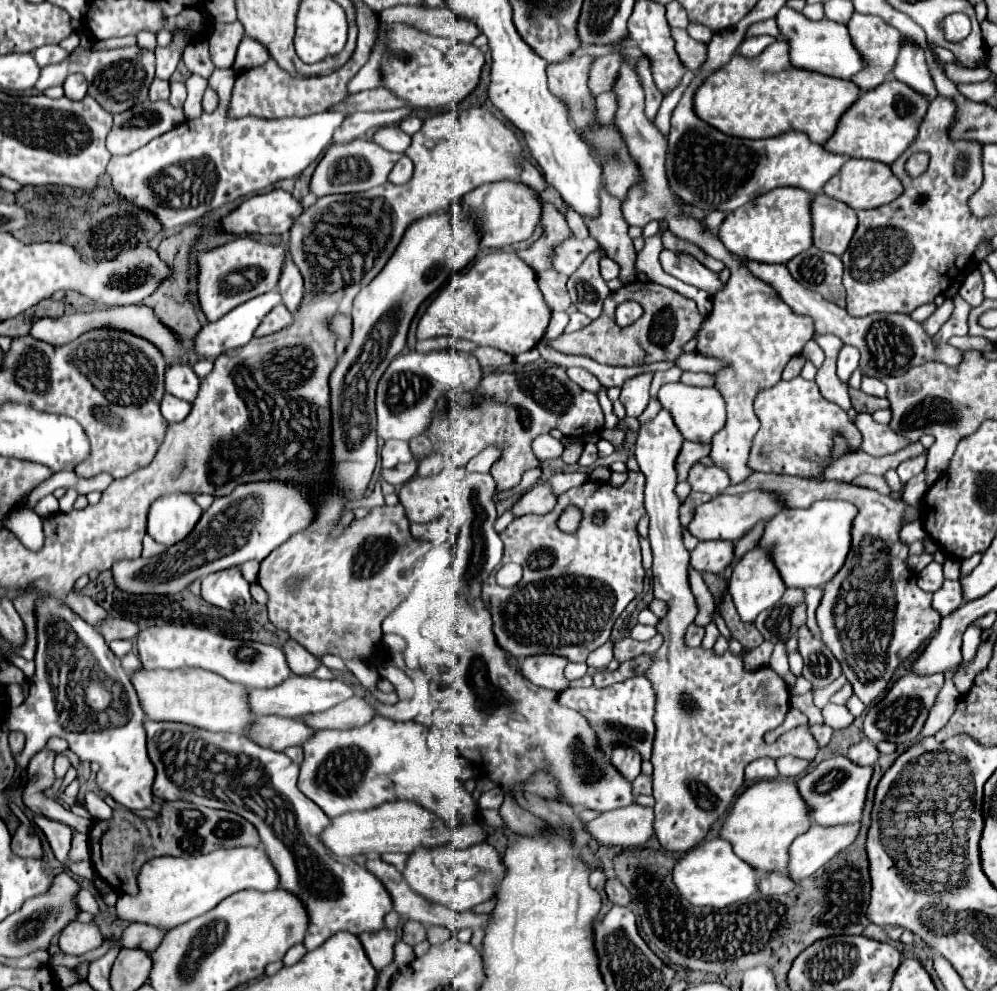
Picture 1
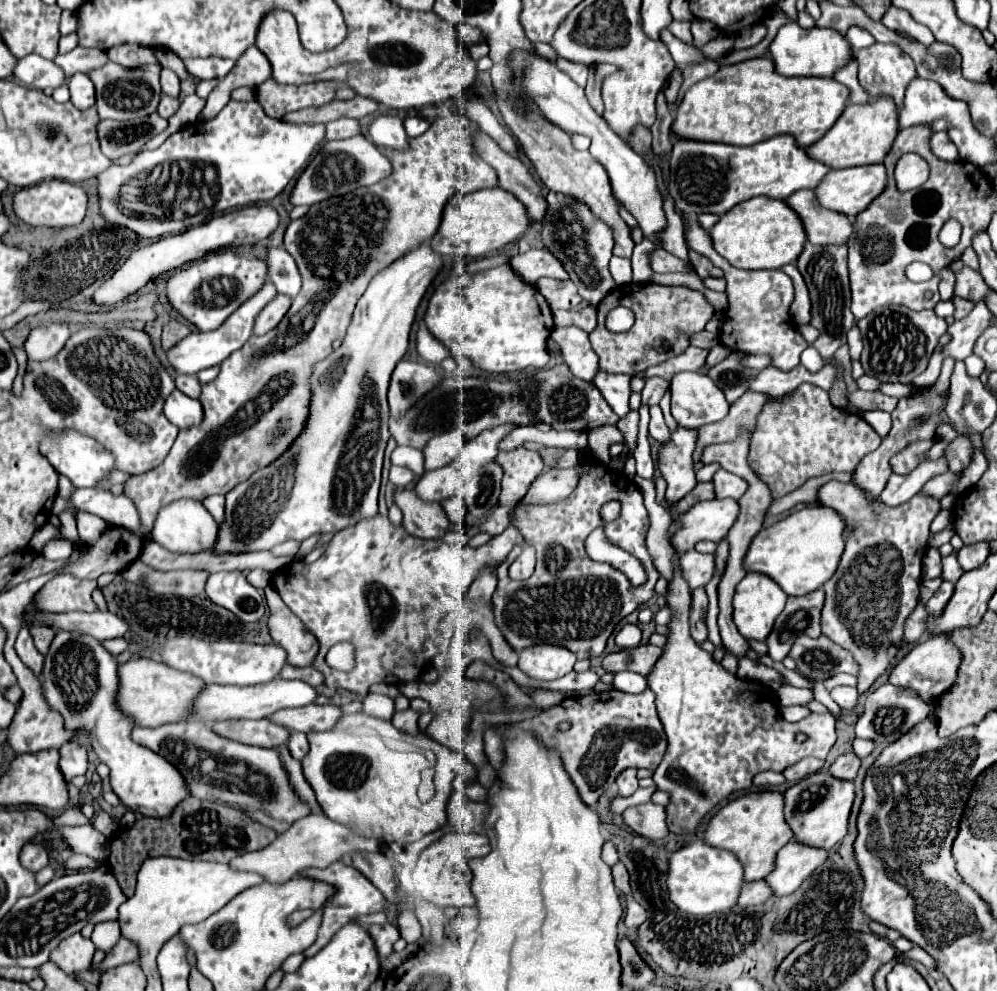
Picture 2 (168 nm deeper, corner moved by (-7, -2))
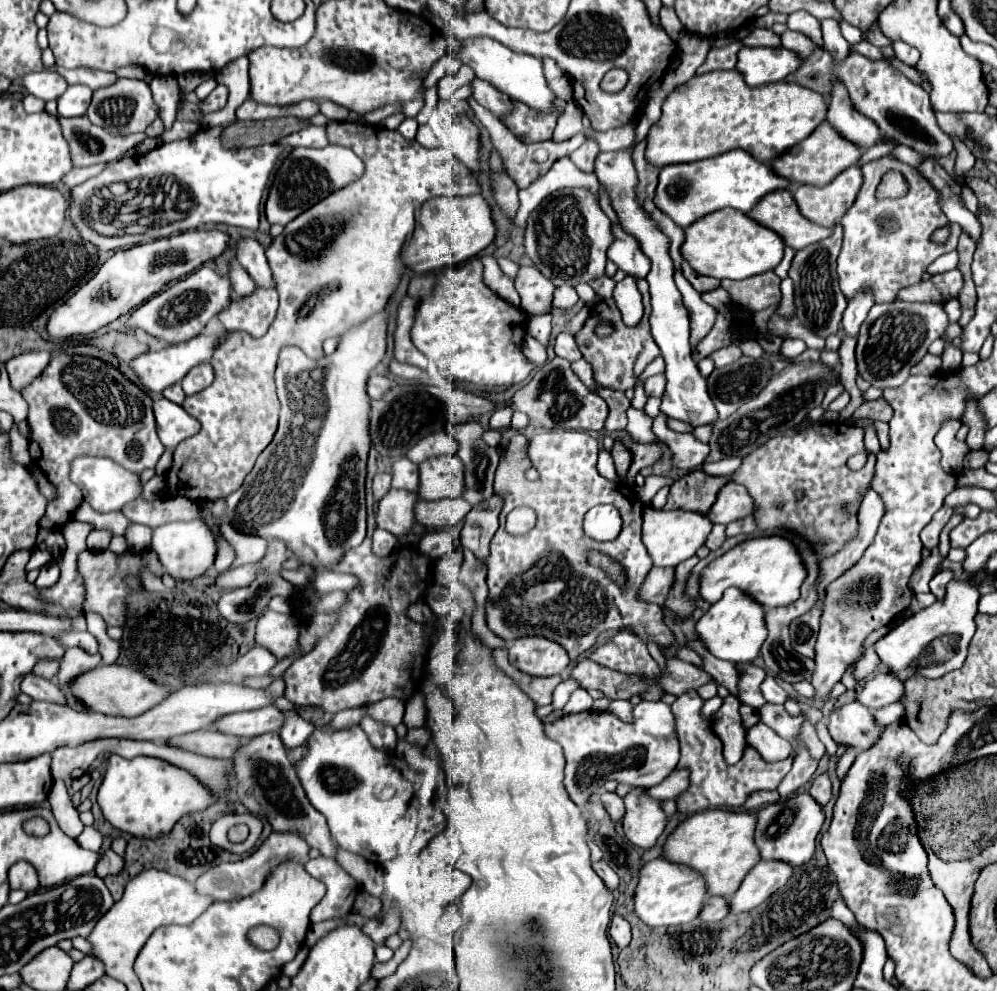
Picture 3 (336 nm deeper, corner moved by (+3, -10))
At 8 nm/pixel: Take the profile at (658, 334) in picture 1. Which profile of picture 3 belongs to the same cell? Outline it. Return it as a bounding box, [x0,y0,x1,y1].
[575,280,661,392]

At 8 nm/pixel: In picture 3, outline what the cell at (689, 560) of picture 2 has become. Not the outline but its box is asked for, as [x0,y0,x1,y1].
[641,568,675,604]

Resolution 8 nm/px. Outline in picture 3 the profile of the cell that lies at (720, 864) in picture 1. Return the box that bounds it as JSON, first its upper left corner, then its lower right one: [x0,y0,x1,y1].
[635,856,707,926]

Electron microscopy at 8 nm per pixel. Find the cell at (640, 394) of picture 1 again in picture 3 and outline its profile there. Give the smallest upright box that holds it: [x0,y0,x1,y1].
[643,374,665,398]

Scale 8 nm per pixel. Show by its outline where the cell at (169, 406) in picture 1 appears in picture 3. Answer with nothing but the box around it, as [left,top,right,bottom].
[153,398,201,474]

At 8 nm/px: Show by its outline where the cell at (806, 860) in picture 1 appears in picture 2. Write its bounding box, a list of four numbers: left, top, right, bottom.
[765,840,827,896]

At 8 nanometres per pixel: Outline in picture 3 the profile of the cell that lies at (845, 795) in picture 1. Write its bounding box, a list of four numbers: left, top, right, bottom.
[755,792,825,866]

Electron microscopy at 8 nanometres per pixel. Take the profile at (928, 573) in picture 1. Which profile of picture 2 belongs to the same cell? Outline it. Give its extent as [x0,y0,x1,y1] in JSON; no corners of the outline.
[923,548,943,578]

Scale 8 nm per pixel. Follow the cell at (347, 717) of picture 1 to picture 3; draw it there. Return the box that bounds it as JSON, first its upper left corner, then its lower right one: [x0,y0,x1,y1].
[213,706,285,738]

